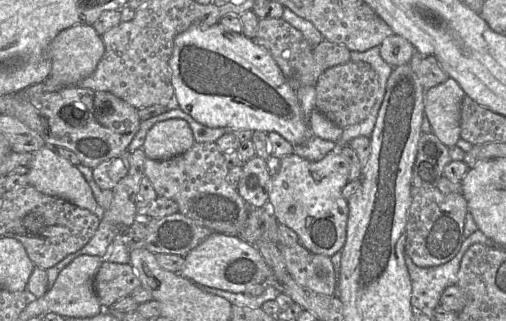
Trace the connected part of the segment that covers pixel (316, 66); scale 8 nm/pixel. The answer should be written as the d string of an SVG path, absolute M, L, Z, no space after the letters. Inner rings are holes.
M282 18L259 19L257 33L253 40L271 54L285 79L295 91L304 86L315 86L326 69L350 60L351 51L344 45L328 40L312 45L299 30Z

